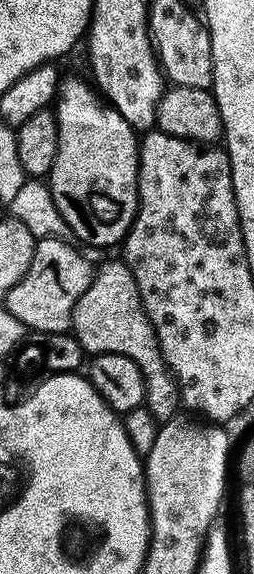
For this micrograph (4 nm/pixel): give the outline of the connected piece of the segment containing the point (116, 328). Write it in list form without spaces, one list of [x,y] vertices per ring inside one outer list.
[[[123,260],[104,261],[95,266],[90,287],[86,287],[82,299],[78,299],[72,312],[71,332],[85,354],[126,355],[126,359],[140,368],[140,374],[144,377],[146,407],[156,422],[169,421],[181,412],[180,386],[176,384],[176,378],[162,359],[160,344],[144,310],[140,292],[134,283],[134,275]]]

